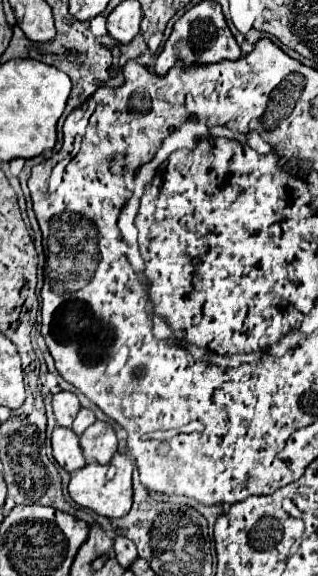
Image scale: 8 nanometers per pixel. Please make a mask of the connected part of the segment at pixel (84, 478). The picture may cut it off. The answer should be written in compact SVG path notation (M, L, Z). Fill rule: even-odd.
M116 453L112 457L112 465L116 467L114 479L108 479L106 477L106 465L98 465L98 463L88 463L84 469L74 471L70 485L68 485L68 491L70 491L70 497L78 505L92 509L98 515L124 517L132 507L132 469L134 469L134 465L128 459L128 455L120 455L120 453Z

